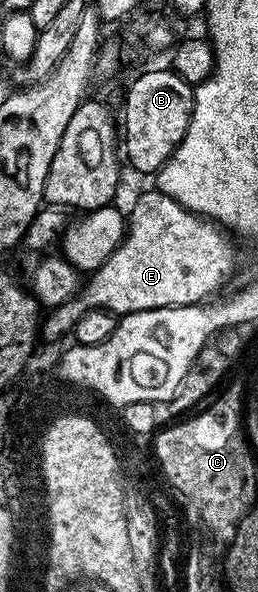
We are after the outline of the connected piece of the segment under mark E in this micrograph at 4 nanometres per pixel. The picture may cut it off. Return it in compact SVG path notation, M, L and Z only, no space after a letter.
M157 190L146 192L135 202L134 209L128 212L126 235L122 237L120 246L111 254L108 262L101 264L98 271L89 277L88 283L74 299L53 309L49 313L50 317L41 321L41 335L50 340L56 339L57 336L69 337L76 322L80 322L83 314L94 308L105 308L107 312L125 314L153 308L179 308L185 304L209 301L215 295L213 292L233 274L234 267L238 264L238 248L233 239L235 240L235 237L222 225L199 216L196 212L189 212L168 194Z

